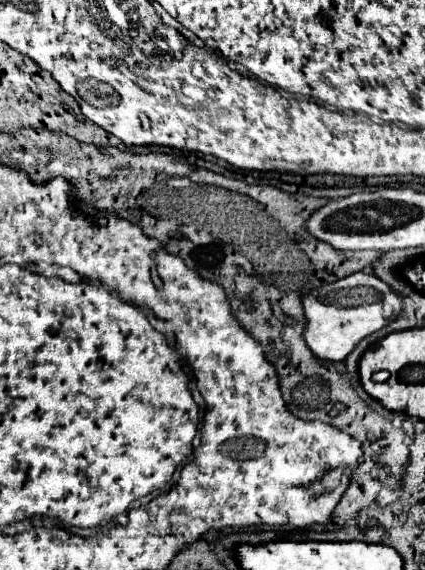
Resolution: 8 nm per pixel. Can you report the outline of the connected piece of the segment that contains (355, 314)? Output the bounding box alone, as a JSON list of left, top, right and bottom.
[301,274,401,362]

